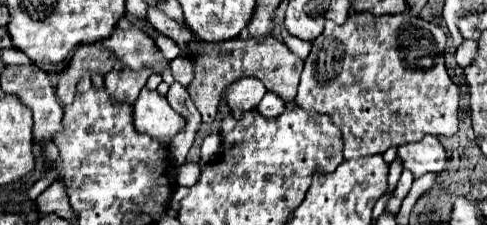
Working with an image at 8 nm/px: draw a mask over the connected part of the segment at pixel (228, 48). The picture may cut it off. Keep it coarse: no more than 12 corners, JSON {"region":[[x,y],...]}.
{"region":[[274,37],[200,43],[188,93],[204,123],[256,77],[294,101],[304,61]]}

